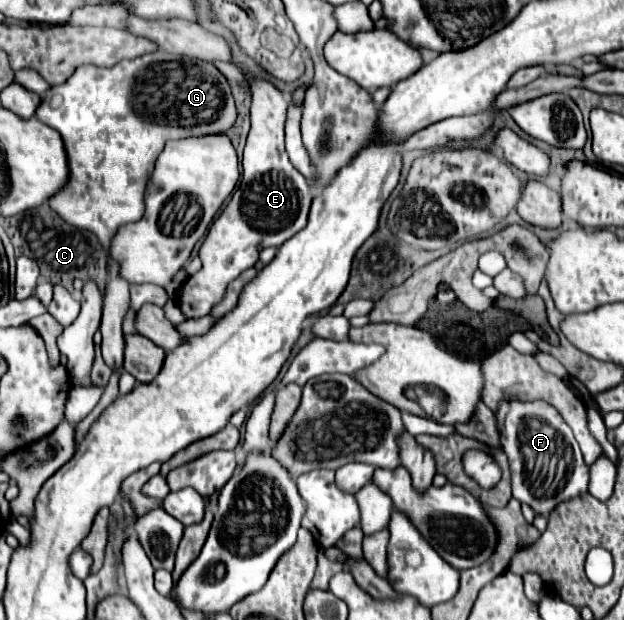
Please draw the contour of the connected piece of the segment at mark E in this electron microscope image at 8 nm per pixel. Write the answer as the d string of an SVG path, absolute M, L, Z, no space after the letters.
M266 81L252 83L252 129L244 147L242 183L204 237L198 251L202 269L188 277L178 289L180 299L176 297L176 303L186 319L204 317L210 307L222 299L226 285L244 269L254 267L260 249L280 247L282 241L288 241L308 223L312 195L304 175L294 169L284 149L286 109L288 101L274 85Z

